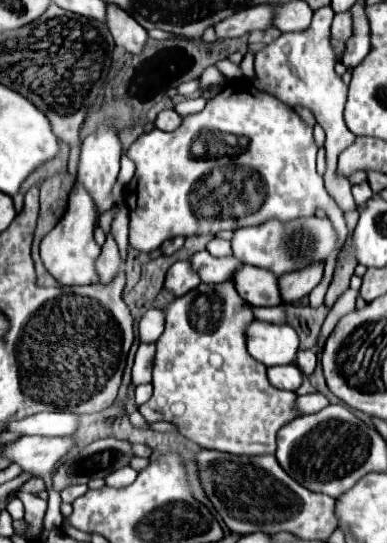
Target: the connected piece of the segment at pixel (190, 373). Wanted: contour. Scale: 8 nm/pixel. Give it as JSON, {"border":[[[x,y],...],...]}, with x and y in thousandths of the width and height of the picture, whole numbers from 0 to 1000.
{"border":[[[587,517],[587,521],[519,521],[514,529],[483,536],[478,543],[468,547],[452,547],[426,569],[421,569],[421,580],[426,580],[426,610],[421,617],[406,624],[406,646],[401,646],[401,661],[395,661],[395,727],[390,735],[359,750],[359,757],[370,761],[370,768],[380,772],[380,753],[390,757],[411,757],[421,764],[421,775],[437,775],[437,779],[452,779],[463,786],[463,797],[478,801],[483,808],[504,812],[509,820],[519,820],[525,827],[561,827],[561,831],[581,831],[581,834],[597,834],[597,838],[643,838],[643,842],[659,842],[659,838],[705,838],[711,834],[711,805],[716,805],[716,794],[757,775],[762,768],[773,768],[773,757],[767,757],[767,724],[752,724],[752,720],[736,720],[731,716],[716,716],[695,703],[690,696],[690,676],[674,672],[669,665],[659,665],[643,650],[638,650],[638,635],[633,635],[633,617],[638,617],[638,602],[643,595],[659,591],[659,580],[654,580],[654,565],[607,536],[607,525],[602,517]]]}

